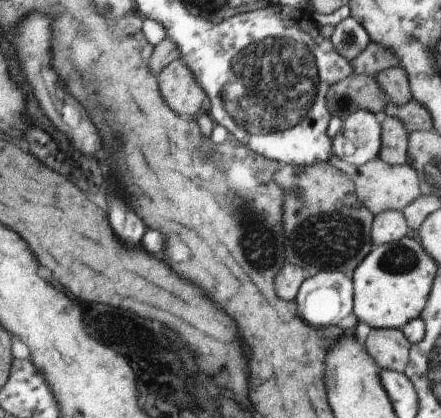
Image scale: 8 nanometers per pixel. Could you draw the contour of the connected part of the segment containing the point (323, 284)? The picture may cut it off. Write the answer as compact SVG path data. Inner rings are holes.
M323 271L305 278L296 295L299 317L311 327L335 326L352 312L352 279L341 271Z

